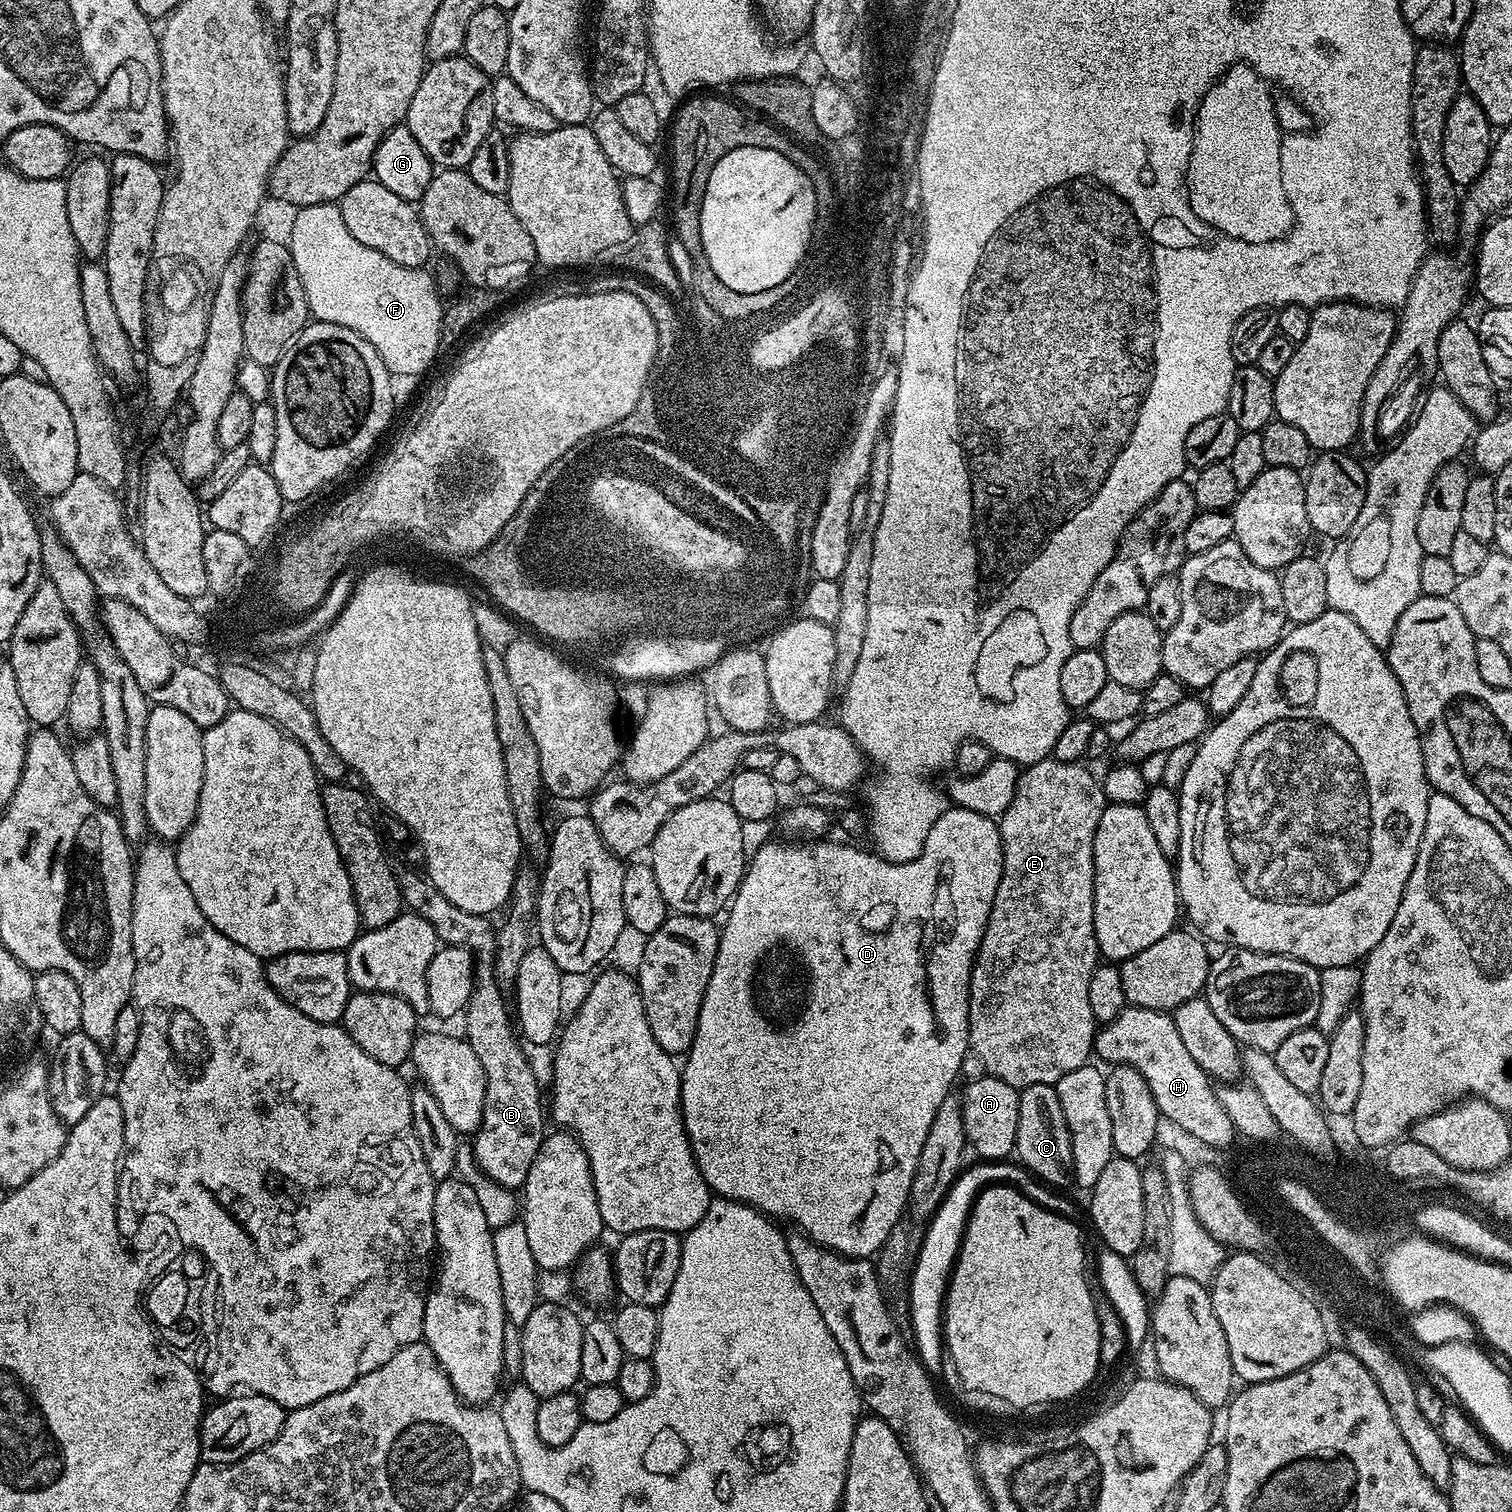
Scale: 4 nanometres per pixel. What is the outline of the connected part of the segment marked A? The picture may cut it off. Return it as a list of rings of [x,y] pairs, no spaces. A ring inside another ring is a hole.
[[[980,1074],[965,1086],[960,1096],[962,1122],[965,1141],[977,1152],[977,1157],[988,1162],[1000,1162],[1013,1155],[1018,1134],[1018,1102],[1020,1093],[1017,1088],[987,1074]]]

